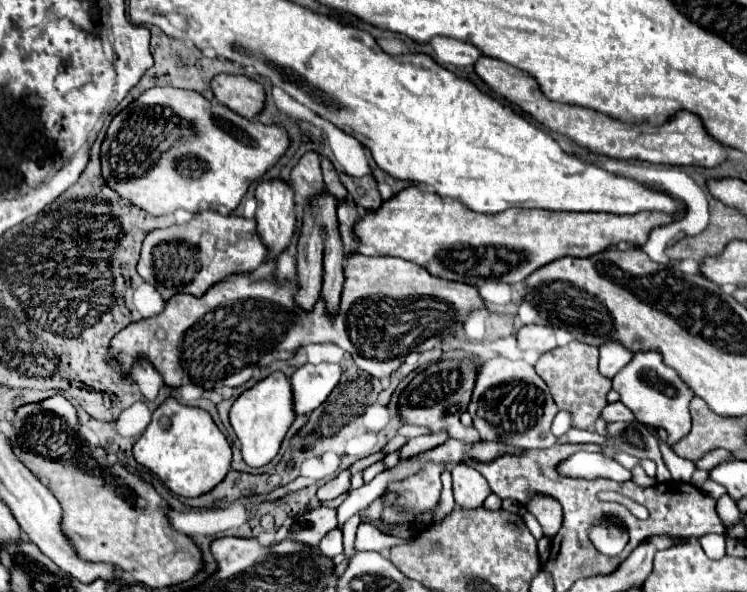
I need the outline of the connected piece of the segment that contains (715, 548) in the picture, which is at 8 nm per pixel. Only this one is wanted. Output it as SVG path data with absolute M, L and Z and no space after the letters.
M706 534L700 538L700 544L702 544L702 550L706 552L706 556L712 560L718 560L726 554L726 542L724 542L722 534Z

